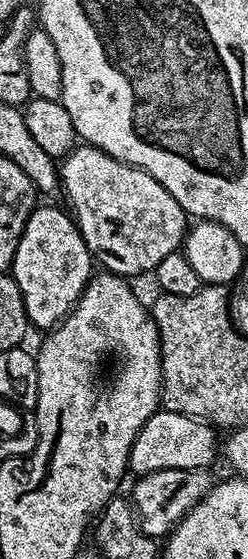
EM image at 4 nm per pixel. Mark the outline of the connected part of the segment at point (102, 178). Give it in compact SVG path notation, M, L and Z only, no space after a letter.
M93 145L74 146L59 167L61 189L67 193L71 213L94 260L110 273L132 277L156 269L167 257L180 250L189 230L189 217L182 205L157 179L141 168L114 159Z

